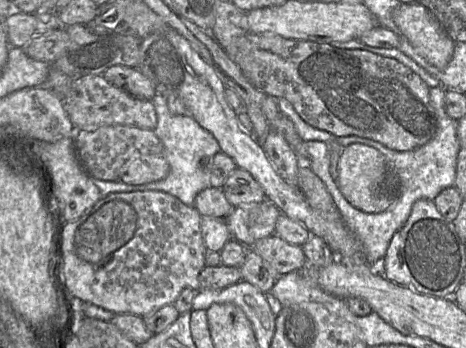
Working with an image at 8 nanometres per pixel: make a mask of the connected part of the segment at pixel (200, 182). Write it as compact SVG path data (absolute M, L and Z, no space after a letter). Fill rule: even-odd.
M156 94L152 100L156 113L157 125L154 129L164 146L164 157L169 163L170 171L163 180L147 184L129 185L119 181L103 181L93 179L102 197L117 192L133 191L161 191L178 198L185 205L193 206L196 196L204 189L210 187L211 158L220 152L216 138L204 129L190 114L175 115L170 112L167 99ZM205 162L205 167L202 164Z

